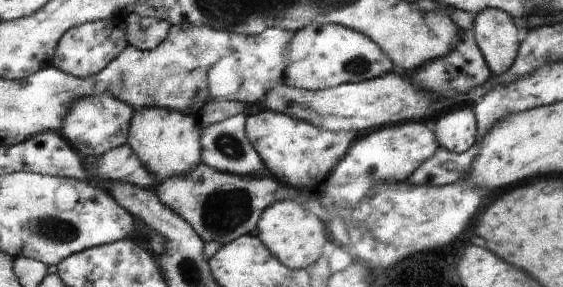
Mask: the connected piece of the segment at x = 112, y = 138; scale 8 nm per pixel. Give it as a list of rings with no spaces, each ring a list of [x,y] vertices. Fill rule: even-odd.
[[[108,93],[91,94],[89,97],[78,97],[70,102],[69,114],[65,116],[59,133],[79,152],[90,160],[101,158],[110,149],[124,146],[129,142],[130,122],[134,117],[134,109],[112,97]]]

